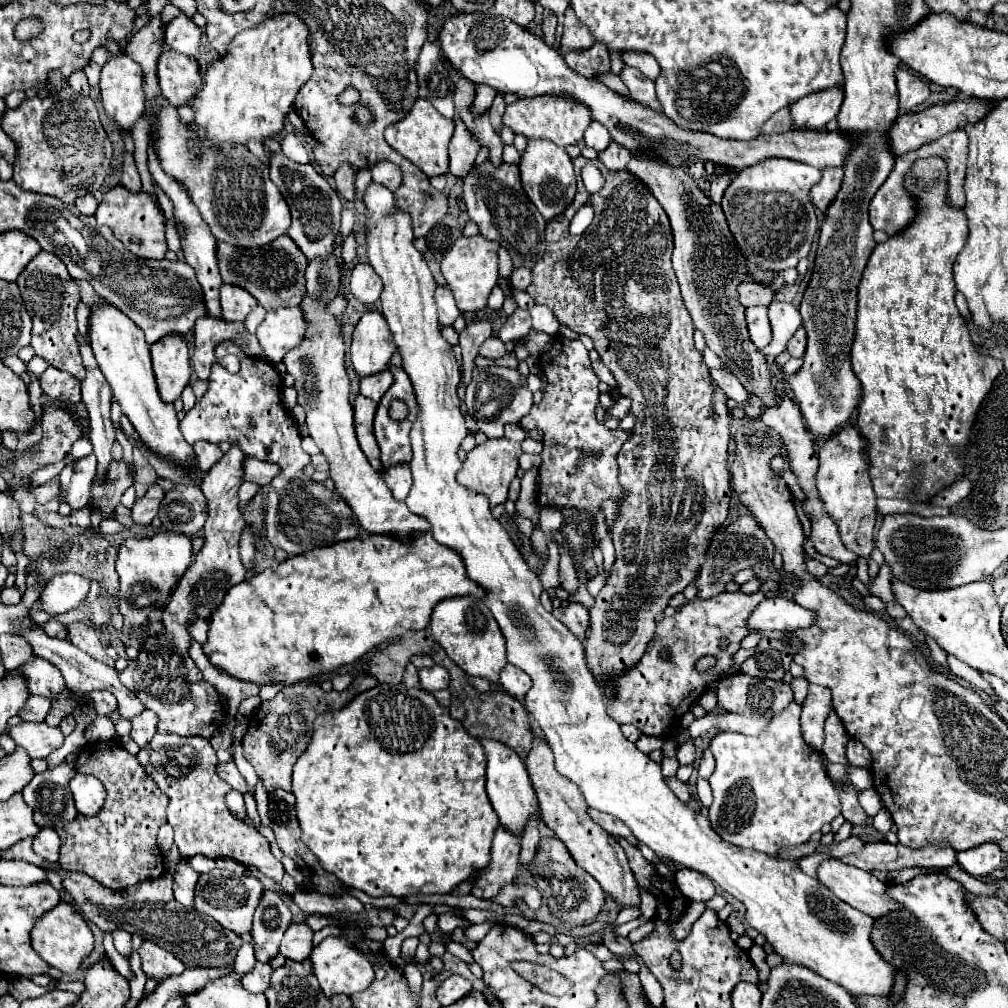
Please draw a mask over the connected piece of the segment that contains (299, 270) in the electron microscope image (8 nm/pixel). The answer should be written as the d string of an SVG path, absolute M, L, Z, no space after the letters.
M282 235L262 247L236 247L218 241L218 265L224 283L246 289L266 311L300 305L304 297L304 269L308 265L308 259L304 253L300 253L300 249L296 249L296 243L288 235Z

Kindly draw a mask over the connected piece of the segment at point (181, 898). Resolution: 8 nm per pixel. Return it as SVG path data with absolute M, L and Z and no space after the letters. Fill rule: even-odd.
M182 859L178 863L176 875L174 875L174 899L184 905L192 907L194 905L194 887L198 881L198 873L190 869L190 865Z

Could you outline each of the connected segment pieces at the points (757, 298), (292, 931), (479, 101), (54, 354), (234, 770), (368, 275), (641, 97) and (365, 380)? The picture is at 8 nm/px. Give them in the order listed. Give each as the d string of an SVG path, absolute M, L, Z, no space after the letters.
M750 281L750 283L742 283L738 287L738 295L740 295L740 303L744 307L750 307L750 305L770 305L774 295L776 295L776 291L770 285Z
M292 923L280 943L280 953L286 959L304 961L310 957L310 943L312 943L312 929L306 923Z
M478 85L478 93L476 93L476 101L474 101L474 111L476 113L484 113L486 109L490 109L494 97L496 97L496 89L492 89L488 85Z
M40 251L20 273L16 285L20 287L20 293L24 297L24 305L32 317L32 347L36 355L46 359L52 367L62 369L78 377L80 381L84 379L86 371L82 365L82 357L78 353L76 345L76 315L74 309L80 301L80 289L78 283L68 275L64 263L60 257L48 251Z
M234 761L218 763L218 765L216 765L216 771L218 771L218 775L220 775L224 781L228 781L228 783L232 785L232 789L236 789L236 791L240 791L240 793L246 791L246 781L244 781L244 777L240 775L240 771L238 771L238 767L236 767Z
M358 263L350 273L348 285L350 285L352 295L366 305L376 303L382 293L382 281L370 263Z
M624 67L622 73L620 73L624 85L628 87L630 91L630 97L648 105L650 109L654 111L662 111L660 109L660 103L656 101L656 91L654 91L654 81L650 81L648 77L644 77L638 69L632 69L632 67Z
M382 371L382 373L370 375L370 377L362 377L360 379L360 393L378 403L382 399L382 395L388 391L388 387L392 385L392 381L394 379L392 379L390 371Z

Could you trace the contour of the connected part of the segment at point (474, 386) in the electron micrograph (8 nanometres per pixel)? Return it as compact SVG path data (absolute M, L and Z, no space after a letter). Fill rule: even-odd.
M486 367L476 369L472 375L470 385L466 387L466 411L474 417L478 431L482 431L488 439L500 439L504 435L506 423L518 423L522 417L528 415L532 407L532 393L526 387L526 379L508 367Z

